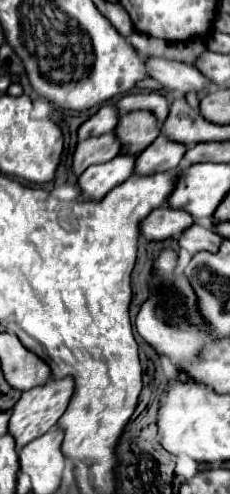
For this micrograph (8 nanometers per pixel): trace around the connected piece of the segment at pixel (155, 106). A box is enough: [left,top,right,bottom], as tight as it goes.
[116,91,168,123]

